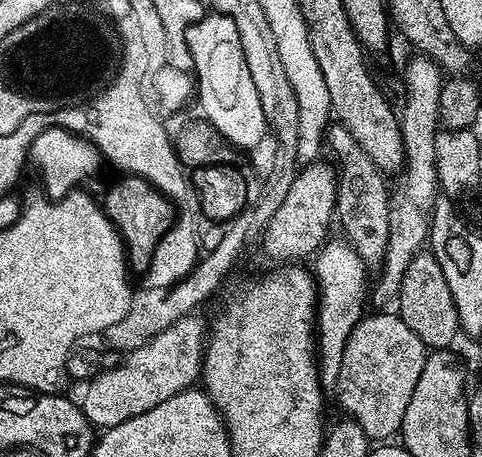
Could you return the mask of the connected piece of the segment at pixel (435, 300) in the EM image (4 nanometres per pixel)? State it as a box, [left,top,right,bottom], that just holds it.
[396,251,460,350]

